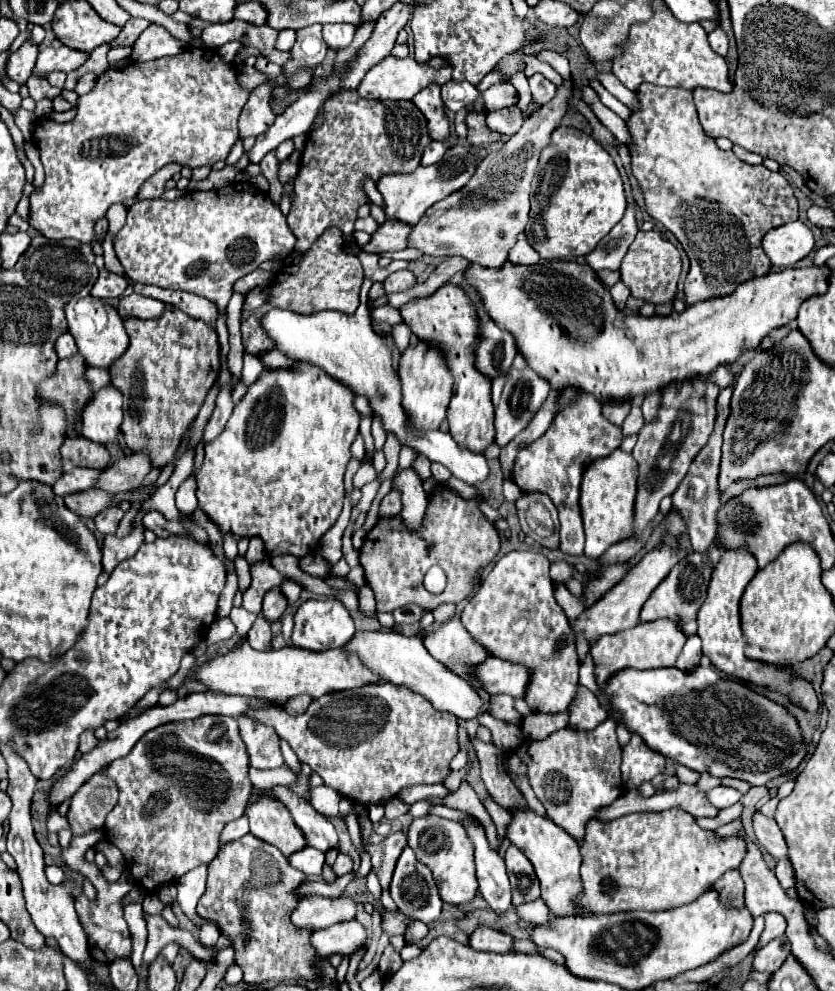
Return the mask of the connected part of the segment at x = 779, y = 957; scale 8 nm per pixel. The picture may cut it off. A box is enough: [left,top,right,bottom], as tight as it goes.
[752,937,790,973]

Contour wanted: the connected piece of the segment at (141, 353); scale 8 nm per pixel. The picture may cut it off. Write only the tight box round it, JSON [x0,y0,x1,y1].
[108,309,220,467]

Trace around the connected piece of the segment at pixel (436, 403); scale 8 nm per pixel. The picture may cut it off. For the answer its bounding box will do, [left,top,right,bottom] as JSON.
[398,341,454,433]

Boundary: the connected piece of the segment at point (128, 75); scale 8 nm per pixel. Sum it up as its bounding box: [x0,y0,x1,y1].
[30,49,248,243]

